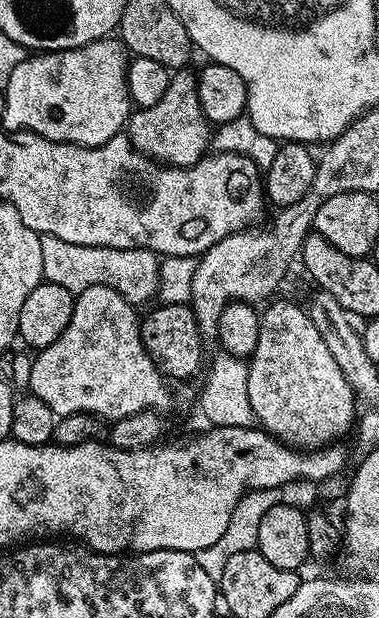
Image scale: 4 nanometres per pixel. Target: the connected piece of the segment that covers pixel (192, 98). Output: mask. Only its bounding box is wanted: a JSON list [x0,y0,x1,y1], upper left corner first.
[127,71,211,169]

